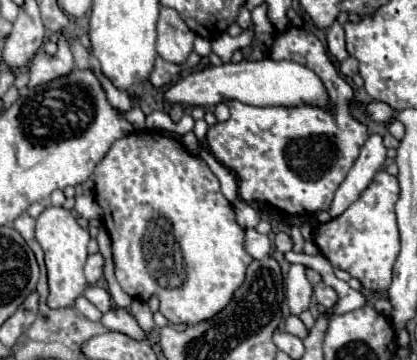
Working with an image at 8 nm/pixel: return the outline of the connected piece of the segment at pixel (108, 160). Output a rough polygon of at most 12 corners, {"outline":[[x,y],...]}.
{"outline":[[157,132],[97,164],[115,278],[211,320],[253,258],[219,180]]}

